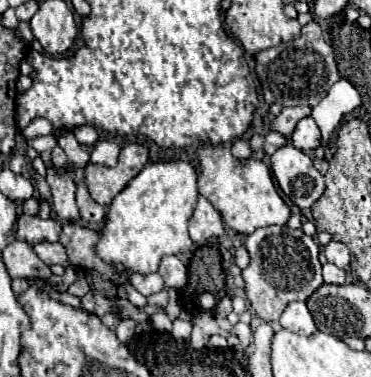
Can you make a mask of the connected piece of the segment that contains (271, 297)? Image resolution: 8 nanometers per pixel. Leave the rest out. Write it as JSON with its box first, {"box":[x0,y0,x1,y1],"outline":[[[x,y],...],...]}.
{"box":[243,225,323,323],"outline":[[[287,225],[261,227],[245,239],[245,247],[251,255],[249,267],[243,269],[243,279],[247,283],[245,293],[251,309],[263,321],[277,323],[287,303],[307,301],[307,297],[323,285],[321,263],[317,259],[319,245],[301,229],[289,229]]]}

